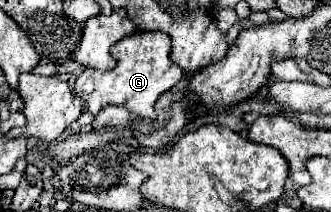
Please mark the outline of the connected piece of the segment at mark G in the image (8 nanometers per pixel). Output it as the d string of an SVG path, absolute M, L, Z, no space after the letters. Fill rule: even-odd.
M135 32L133 36L125 36L125 40L119 40L117 44L111 46L111 54L117 58L117 66L113 70L95 70L95 68L87 68L75 82L75 92L87 102L89 112L91 114L99 114L105 106L109 104L117 104L117 106L125 106L127 110L131 110L135 116L141 118L149 118L155 120L155 102L157 98L167 92L169 88L173 88L181 78L183 78L183 70L173 64L171 60L171 40L169 36L165 36L163 32Z

